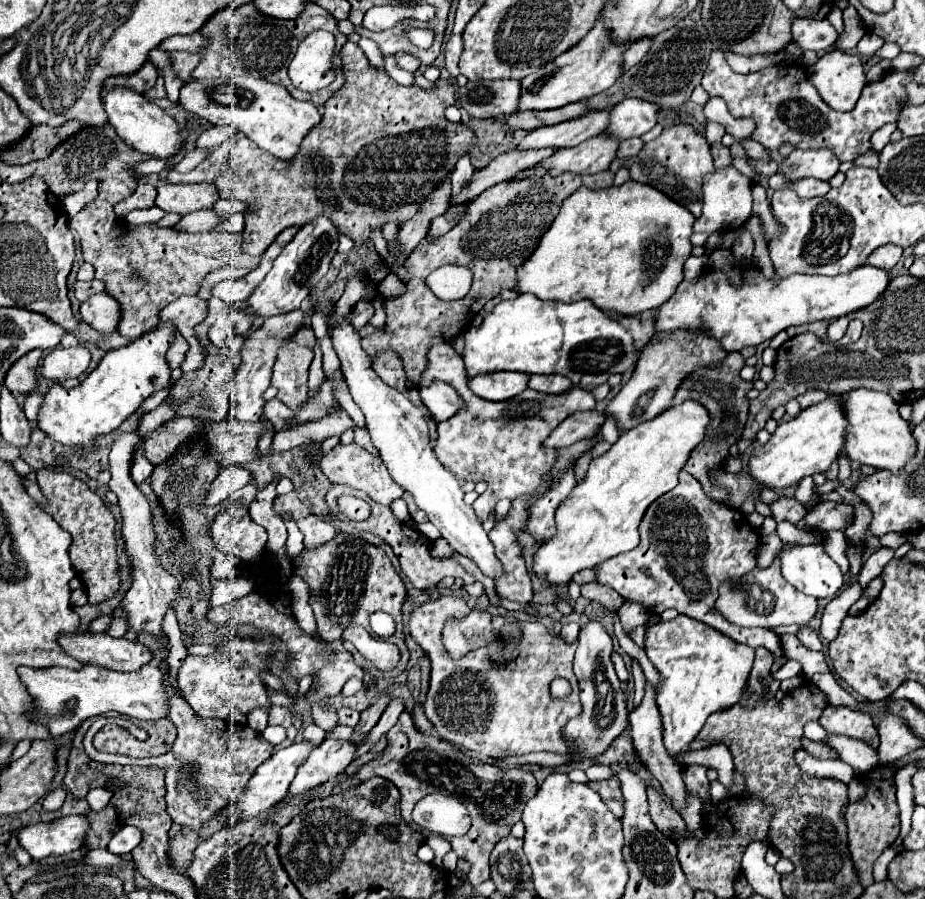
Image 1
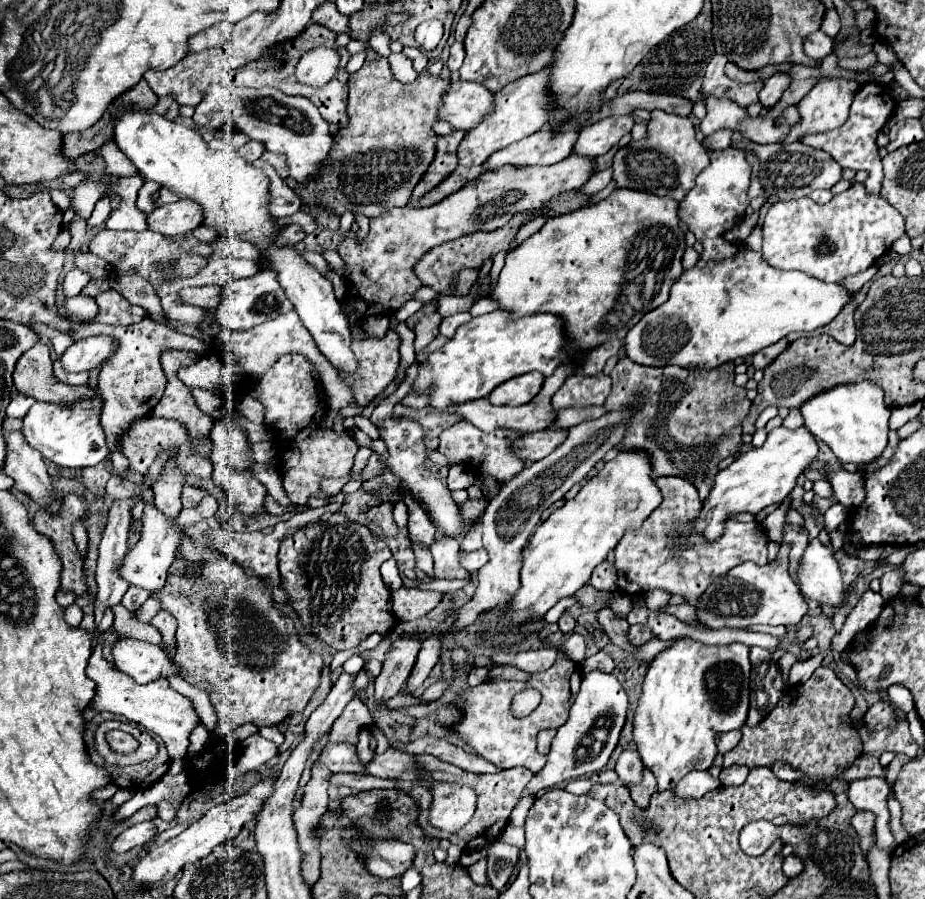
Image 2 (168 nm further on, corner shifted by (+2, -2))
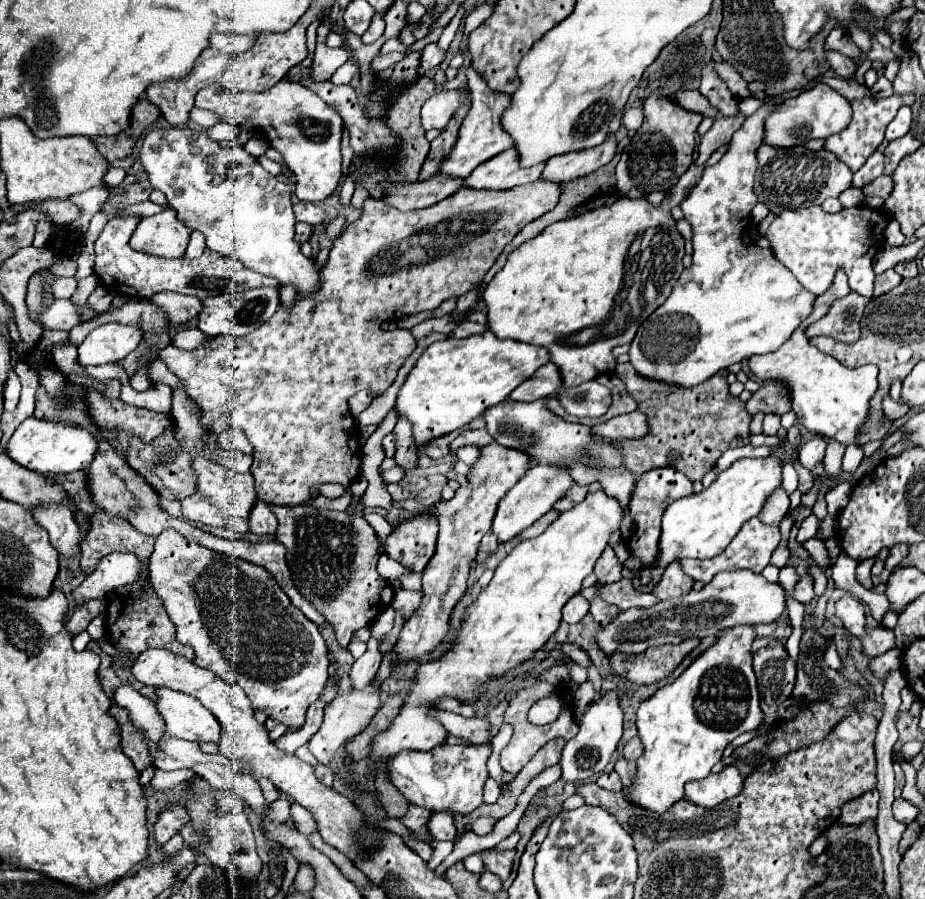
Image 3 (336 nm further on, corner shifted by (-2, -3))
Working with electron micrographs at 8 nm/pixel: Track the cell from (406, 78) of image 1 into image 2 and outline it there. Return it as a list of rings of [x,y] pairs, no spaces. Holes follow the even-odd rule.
[[[373,28],[371,34],[369,34],[369,46],[381,54],[381,56],[387,56],[391,50],[389,50],[389,36],[381,30],[381,28]]]

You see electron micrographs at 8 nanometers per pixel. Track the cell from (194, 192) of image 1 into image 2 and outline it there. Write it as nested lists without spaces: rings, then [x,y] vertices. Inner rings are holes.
[[[177,200],[173,204],[155,208],[147,216],[147,228],[163,236],[183,236],[201,226],[203,212],[191,200]]]

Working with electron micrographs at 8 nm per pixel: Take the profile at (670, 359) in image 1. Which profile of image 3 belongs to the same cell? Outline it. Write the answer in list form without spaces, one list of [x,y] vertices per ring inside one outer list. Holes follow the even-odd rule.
[[[533,465],[515,487],[507,491],[507,495],[499,501],[495,519],[493,519],[493,533],[499,539],[499,543],[513,541],[523,529],[531,527],[539,517],[543,517],[547,511],[553,509],[553,505],[565,497],[565,493],[575,485],[571,473],[567,467],[559,465]]]

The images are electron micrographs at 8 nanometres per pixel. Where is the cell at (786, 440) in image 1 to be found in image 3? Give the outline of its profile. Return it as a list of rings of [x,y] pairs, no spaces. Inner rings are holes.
[[[785,439],[779,441],[775,449],[771,449],[769,457],[759,459],[739,459],[725,471],[717,475],[717,479],[703,489],[701,493],[695,493],[691,497],[683,497],[679,501],[673,501],[663,515],[663,527],[661,527],[661,555],[659,563],[653,571],[641,569],[633,577],[633,585],[637,591],[651,591],[657,581],[661,579],[665,567],[681,557],[695,557],[695,559],[711,559],[719,555],[731,539],[739,533],[741,525],[749,521],[751,517],[757,517],[765,505],[765,501],[771,497],[771,493],[781,487],[783,477],[783,463],[785,457],[791,457],[785,451]]]

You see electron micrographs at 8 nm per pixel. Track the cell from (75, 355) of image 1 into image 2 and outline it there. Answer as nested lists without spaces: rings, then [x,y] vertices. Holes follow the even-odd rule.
[[[91,336],[73,342],[63,354],[63,368],[69,372],[83,372],[99,368],[103,360],[107,360],[117,348],[117,338],[113,336]]]

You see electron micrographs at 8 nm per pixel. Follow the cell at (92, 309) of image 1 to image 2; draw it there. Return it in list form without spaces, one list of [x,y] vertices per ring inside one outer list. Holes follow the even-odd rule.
[[[79,294],[65,300],[65,312],[67,312],[67,320],[71,322],[89,322],[97,316],[99,310],[97,310],[95,298]]]

